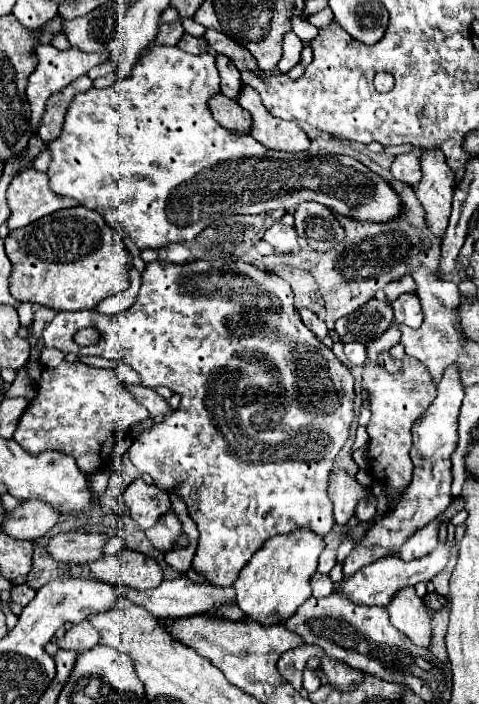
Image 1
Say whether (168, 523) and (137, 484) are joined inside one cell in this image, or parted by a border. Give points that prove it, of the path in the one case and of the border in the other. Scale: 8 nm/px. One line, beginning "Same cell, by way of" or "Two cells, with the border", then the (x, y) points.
Two cells, with the border (145, 532), (154, 527), (164, 513), (172, 510)

